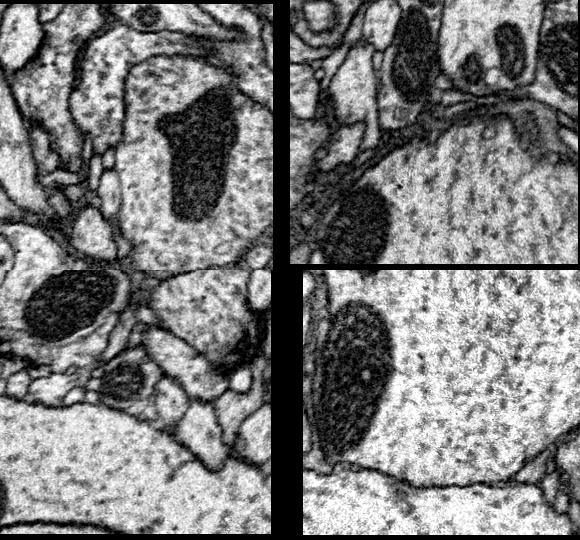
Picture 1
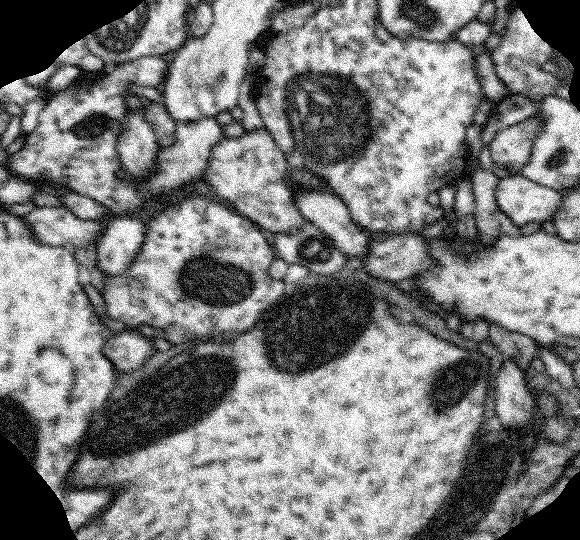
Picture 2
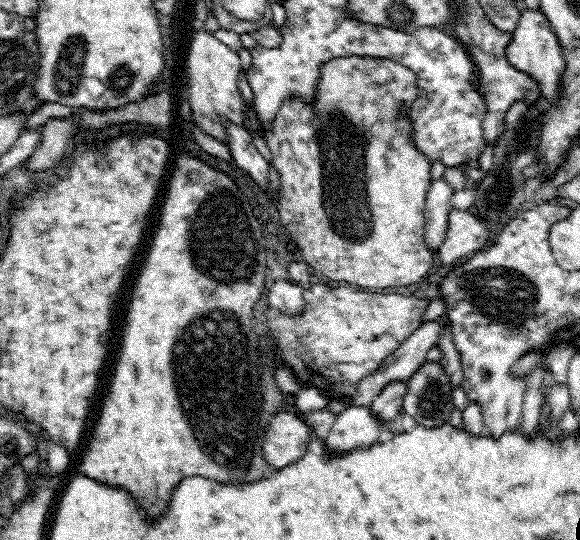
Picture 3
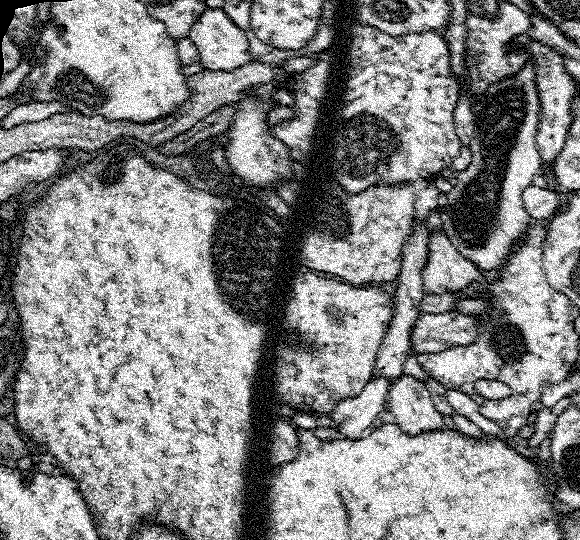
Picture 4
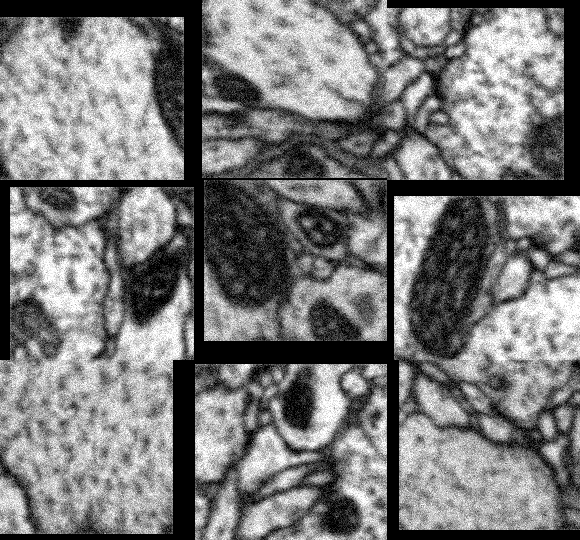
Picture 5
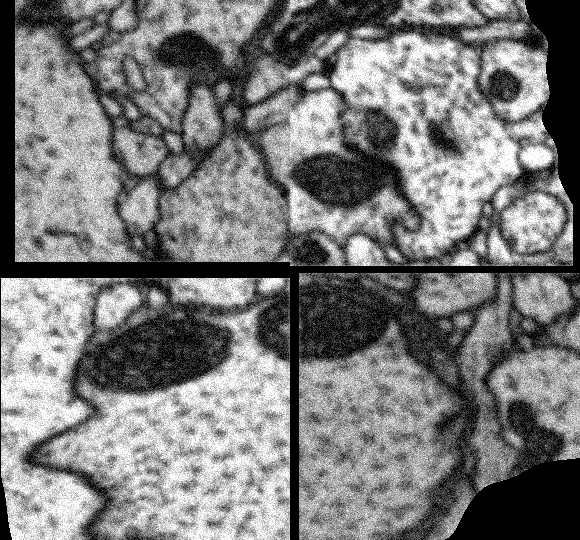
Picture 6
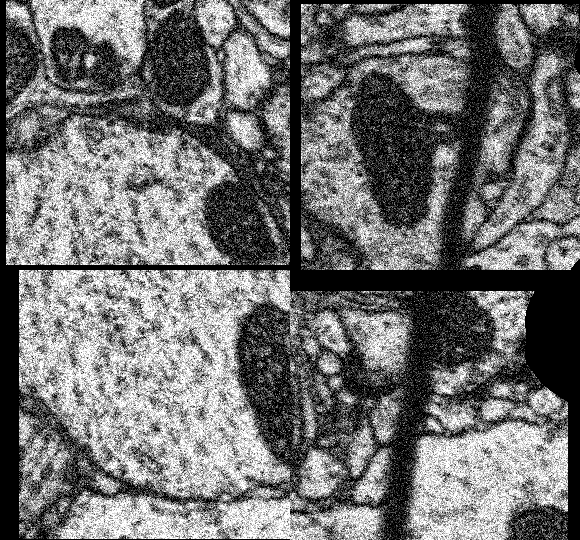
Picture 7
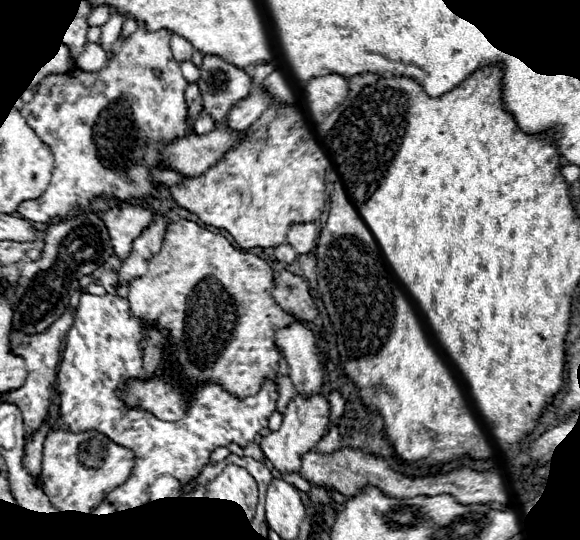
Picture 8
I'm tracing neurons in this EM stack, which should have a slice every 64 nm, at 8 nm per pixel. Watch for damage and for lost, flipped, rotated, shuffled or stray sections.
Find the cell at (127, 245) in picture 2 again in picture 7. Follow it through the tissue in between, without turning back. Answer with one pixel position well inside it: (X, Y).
(376, 485)

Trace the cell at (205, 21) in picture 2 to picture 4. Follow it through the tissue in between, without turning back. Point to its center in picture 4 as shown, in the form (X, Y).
(540, 204)

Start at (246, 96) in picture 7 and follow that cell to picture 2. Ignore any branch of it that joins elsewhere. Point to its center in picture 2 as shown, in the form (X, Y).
(397, 257)

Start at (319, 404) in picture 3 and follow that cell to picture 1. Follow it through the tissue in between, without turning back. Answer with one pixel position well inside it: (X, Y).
(241, 379)

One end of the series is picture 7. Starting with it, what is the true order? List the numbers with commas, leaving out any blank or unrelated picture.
7, 1, 3, 8, 6, 4, 5, 2

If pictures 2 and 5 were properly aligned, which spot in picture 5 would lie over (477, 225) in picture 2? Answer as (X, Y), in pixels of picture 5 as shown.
(391, 96)

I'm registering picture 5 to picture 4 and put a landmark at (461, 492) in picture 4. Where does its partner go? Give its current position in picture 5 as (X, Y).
(496, 487)

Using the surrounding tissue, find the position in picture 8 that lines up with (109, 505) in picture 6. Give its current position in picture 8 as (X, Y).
(534, 125)

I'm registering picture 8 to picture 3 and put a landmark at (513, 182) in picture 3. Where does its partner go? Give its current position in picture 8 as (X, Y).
(59, 255)

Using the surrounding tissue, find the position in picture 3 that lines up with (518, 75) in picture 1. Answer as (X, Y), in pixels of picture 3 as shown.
(64, 86)

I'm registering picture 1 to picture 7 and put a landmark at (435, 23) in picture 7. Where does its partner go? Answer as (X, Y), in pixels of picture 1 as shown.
(174, 18)

